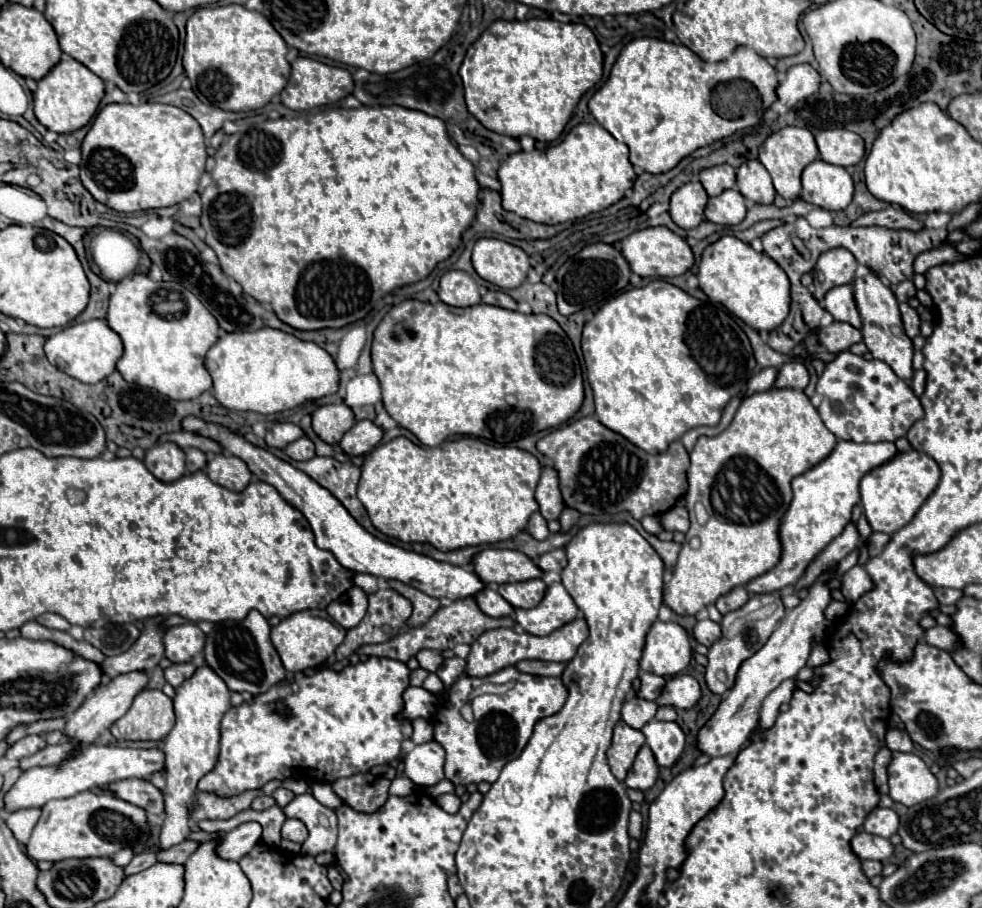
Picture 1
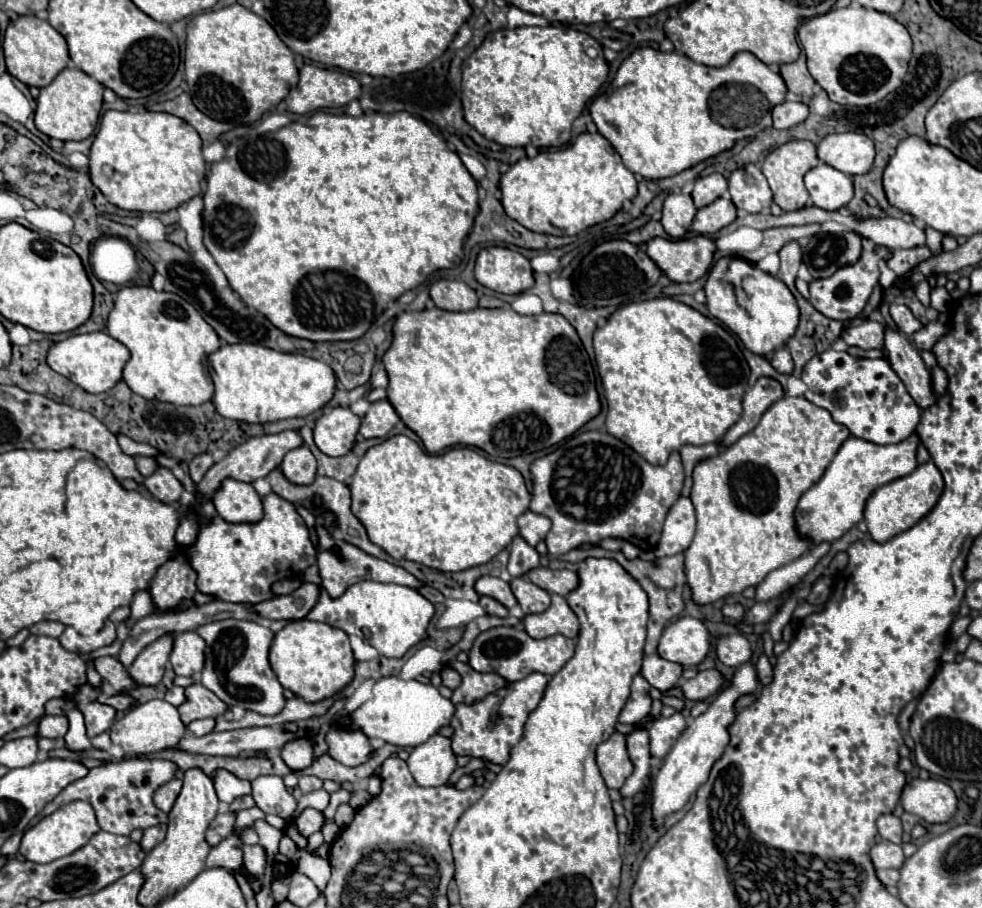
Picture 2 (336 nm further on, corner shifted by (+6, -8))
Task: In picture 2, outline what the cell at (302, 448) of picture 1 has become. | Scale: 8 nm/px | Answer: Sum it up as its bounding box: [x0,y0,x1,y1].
[281,445,317,485]

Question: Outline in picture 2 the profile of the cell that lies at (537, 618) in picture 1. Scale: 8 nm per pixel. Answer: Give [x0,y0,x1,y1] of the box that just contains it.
[523,593,579,639]

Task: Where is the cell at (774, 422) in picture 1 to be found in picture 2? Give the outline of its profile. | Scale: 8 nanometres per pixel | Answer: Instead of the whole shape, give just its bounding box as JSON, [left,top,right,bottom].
[685,397,849,603]

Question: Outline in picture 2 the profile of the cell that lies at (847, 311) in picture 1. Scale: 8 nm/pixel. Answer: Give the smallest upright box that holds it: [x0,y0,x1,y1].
[809,247,893,321]

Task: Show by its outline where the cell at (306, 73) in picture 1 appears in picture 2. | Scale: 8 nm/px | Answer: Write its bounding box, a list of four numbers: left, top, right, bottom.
[285,65,361,115]

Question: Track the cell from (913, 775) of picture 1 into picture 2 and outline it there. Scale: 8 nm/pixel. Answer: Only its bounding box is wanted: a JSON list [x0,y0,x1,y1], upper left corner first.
[901,779,959,823]

